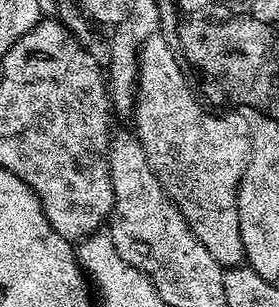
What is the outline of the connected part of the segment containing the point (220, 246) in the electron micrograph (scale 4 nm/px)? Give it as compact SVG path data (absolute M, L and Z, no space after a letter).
M161 34L148 38L142 47L142 55L138 57L138 103L134 105L132 122L138 126L136 139L142 143L144 154L160 186L177 206L192 234L223 269L239 267L246 259L246 250L240 236L238 189L242 186L242 179L246 177L254 155L254 138L250 123L238 112L215 114L203 107L186 80L186 73L182 71L178 55Z

